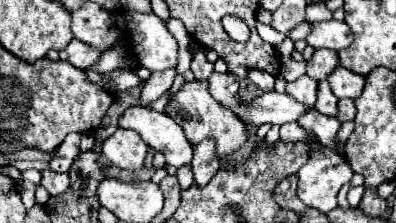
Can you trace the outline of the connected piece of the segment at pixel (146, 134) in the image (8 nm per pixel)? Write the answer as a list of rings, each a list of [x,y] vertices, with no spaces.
[[[134,105],[124,111],[118,123],[124,129],[134,129],[136,133],[140,133],[142,139],[154,151],[160,151],[166,157],[166,165],[178,169],[190,163],[192,145],[184,137],[182,127],[178,127],[178,123],[170,119],[166,113],[158,113],[148,107]]]

